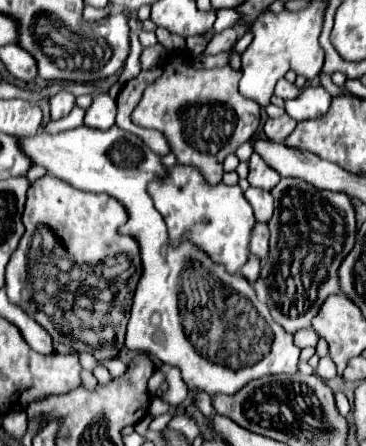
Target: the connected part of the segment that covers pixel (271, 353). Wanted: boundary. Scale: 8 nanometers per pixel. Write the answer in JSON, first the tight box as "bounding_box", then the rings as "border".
{"bounding_box":[18,126,300,406],"border":[[[80,126],[74,130],[58,132],[58,134],[38,134],[34,138],[20,138],[18,140],[22,152],[32,160],[34,166],[46,168],[52,176],[68,182],[70,186],[94,192],[94,194],[108,194],[124,204],[130,218],[120,228],[122,234],[130,234],[140,244],[142,256],[142,276],[134,294],[132,316],[127,324],[126,342],[124,346],[132,352],[146,352],[170,364],[182,372],[182,380],[188,386],[186,406],[196,402],[196,392],[206,392],[208,396],[216,394],[236,394],[246,382],[254,378],[268,376],[268,374],[296,374],[298,372],[298,356],[300,348],[294,346],[292,334],[288,334],[282,326],[278,326],[268,306],[258,302],[252,284],[238,276],[228,274],[222,266],[214,264],[204,252],[200,252],[192,244],[182,244],[172,248],[166,234],[166,224],[162,216],[152,204],[150,194],[146,192],[148,182],[158,180],[164,176],[164,166],[160,164],[160,156],[156,156],[138,136],[124,132],[118,126],[110,130],[94,130],[90,126]]]}

